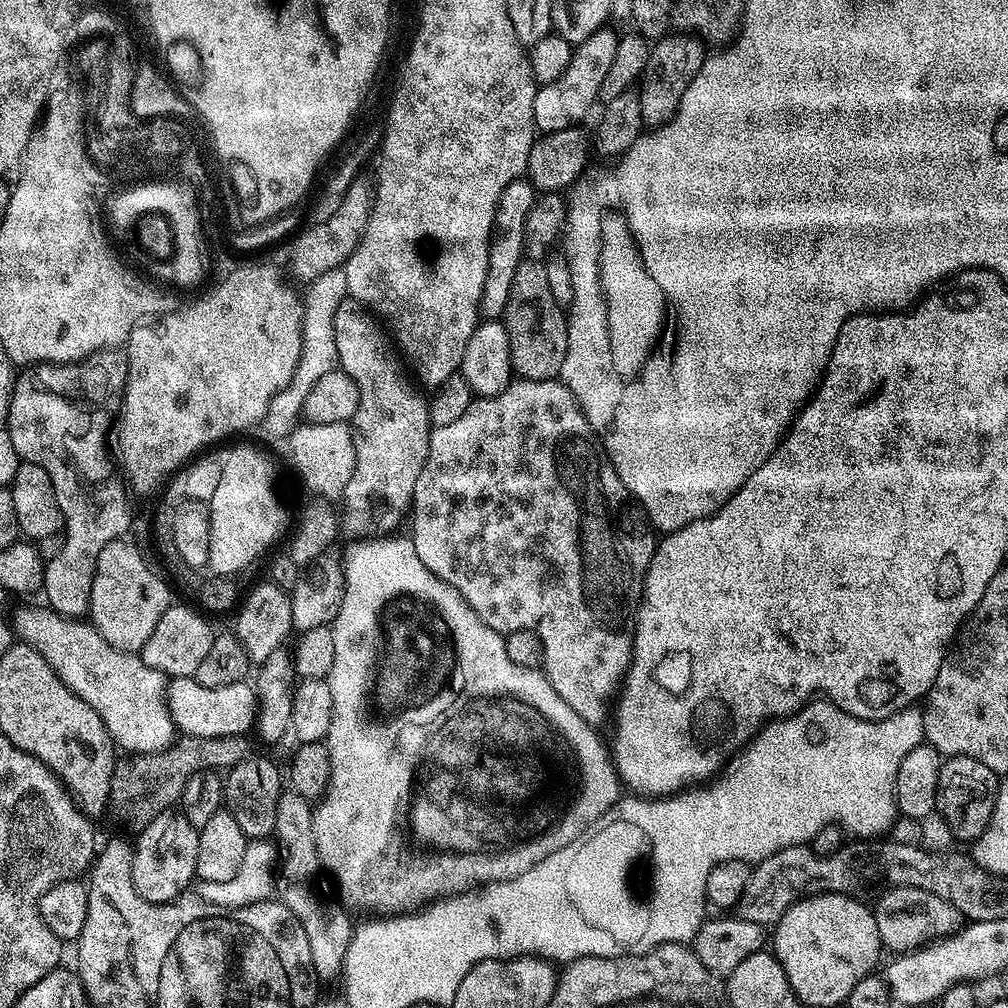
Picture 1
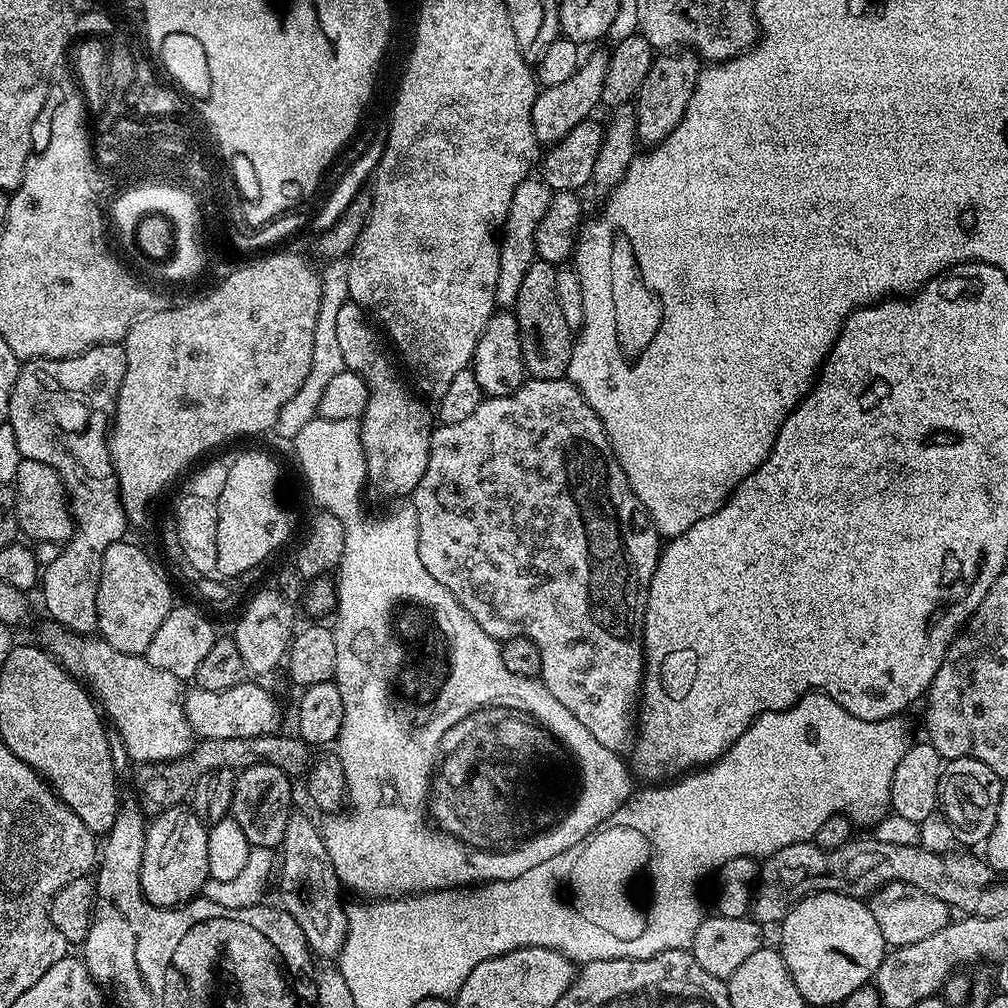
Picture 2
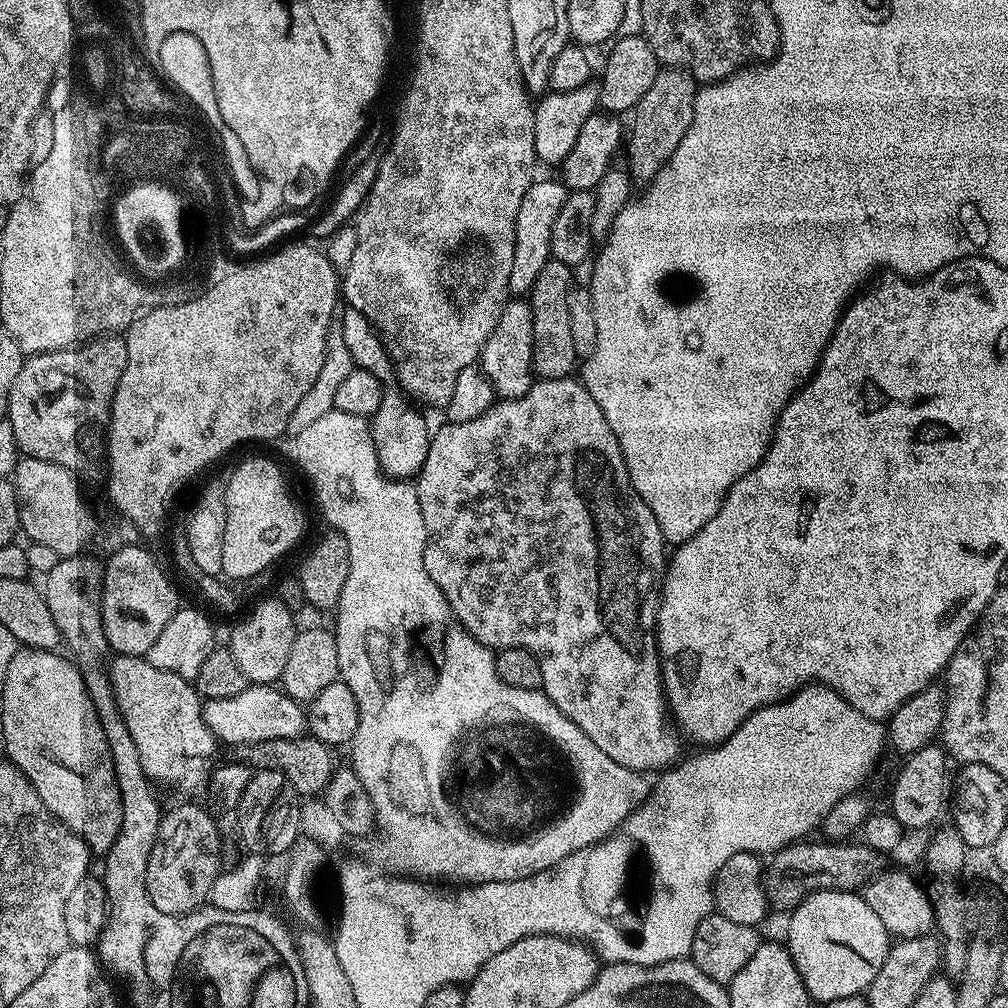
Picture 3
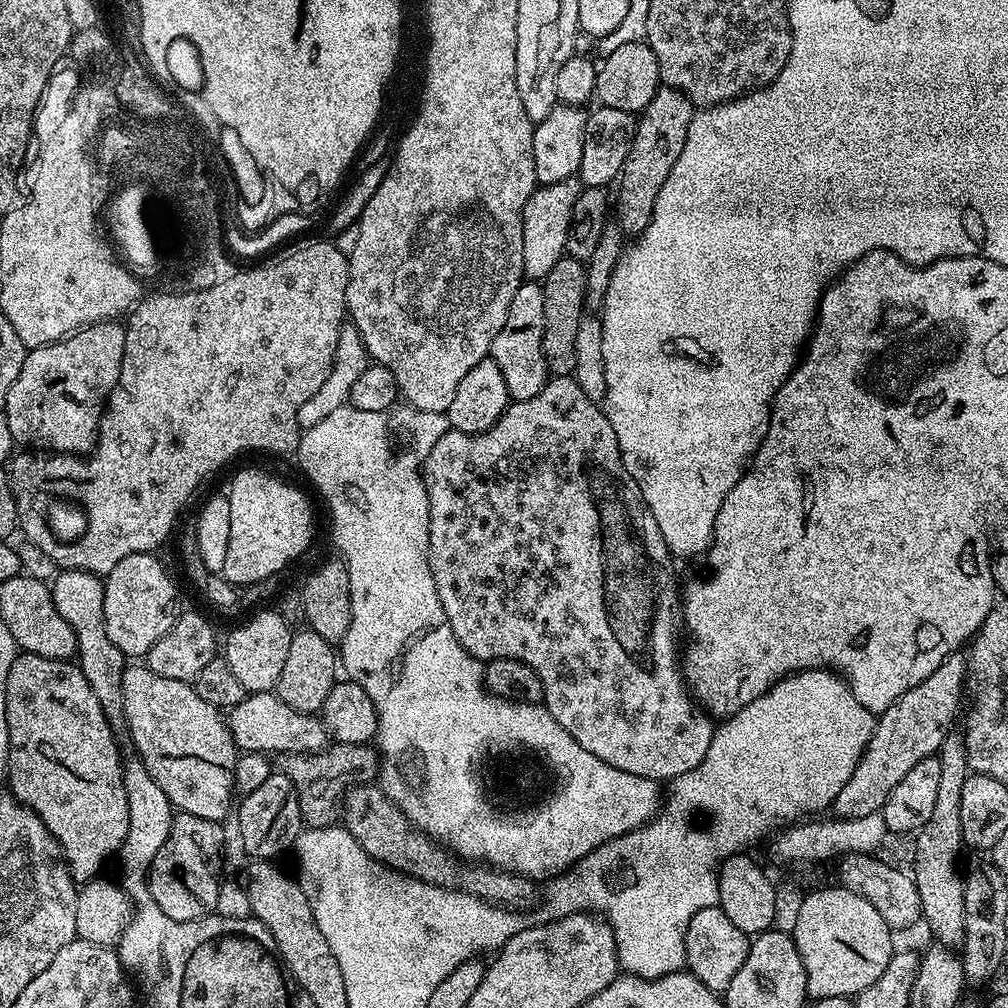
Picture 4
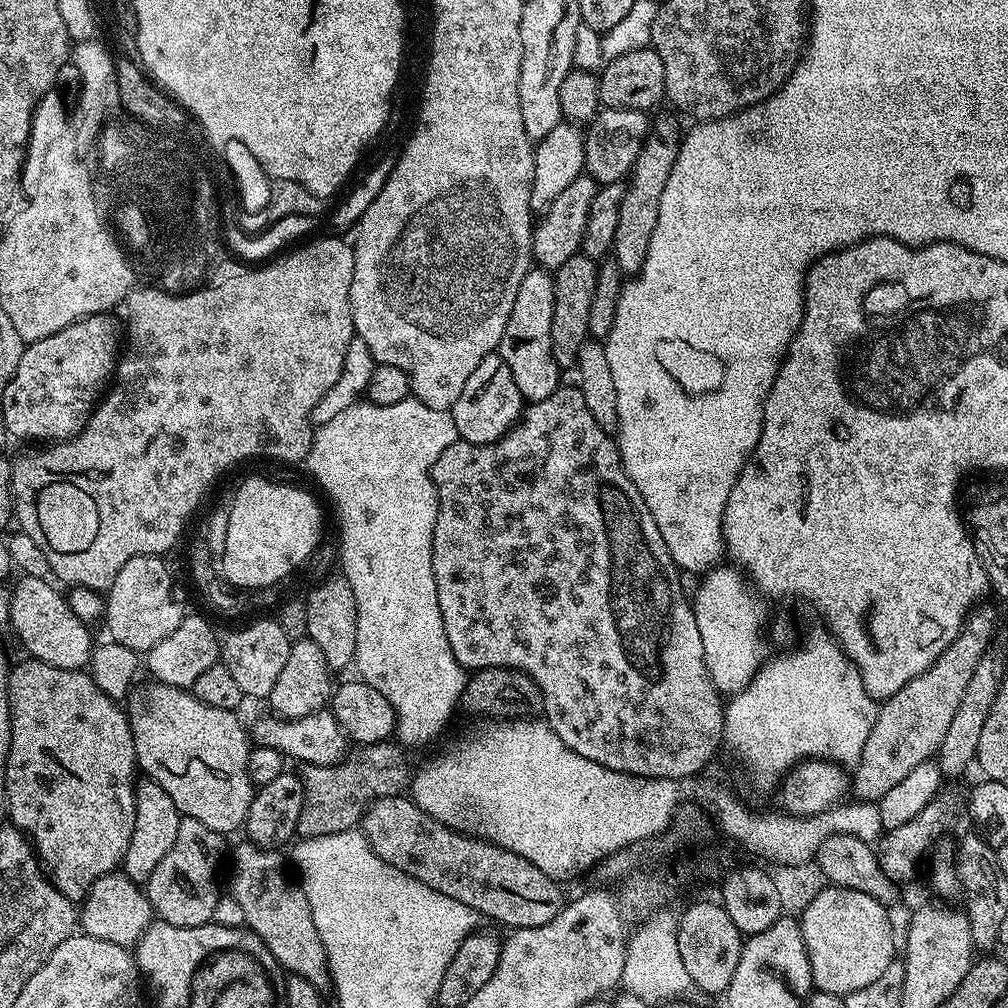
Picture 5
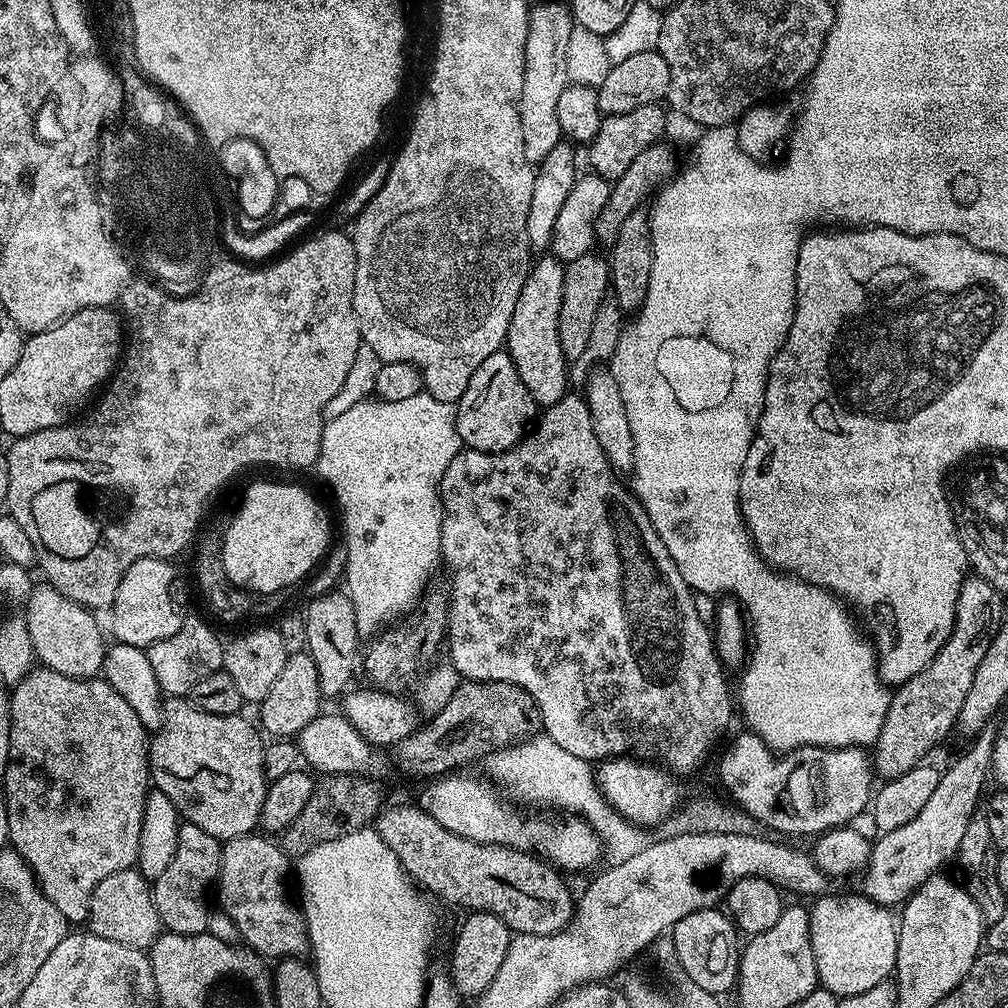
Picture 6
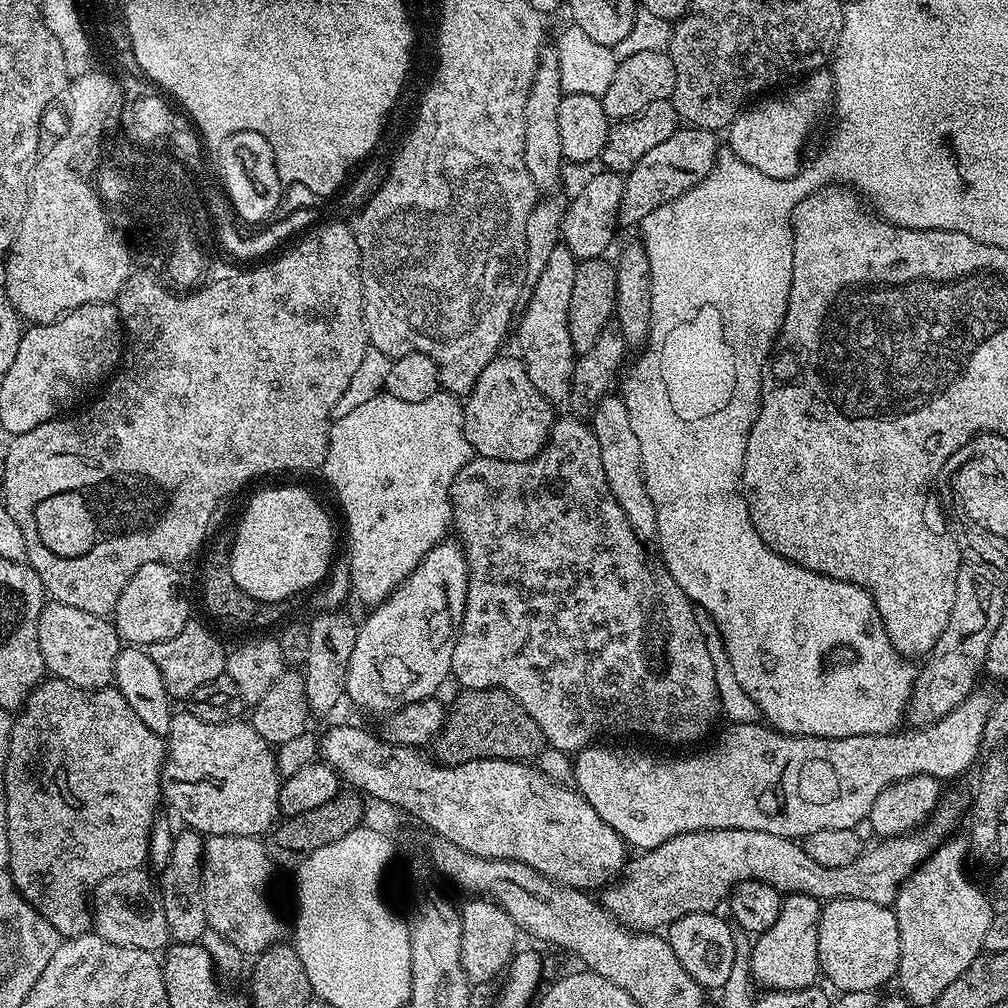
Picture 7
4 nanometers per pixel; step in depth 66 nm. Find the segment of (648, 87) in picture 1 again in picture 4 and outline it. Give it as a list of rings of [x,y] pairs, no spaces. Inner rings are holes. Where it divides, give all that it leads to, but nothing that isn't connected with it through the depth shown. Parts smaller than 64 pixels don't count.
[[[661,86],[644,111],[639,113],[632,148],[626,154],[624,169],[618,177],[620,189],[614,192],[614,220],[625,237],[635,238],[646,230],[654,202],[658,202],[658,190],[662,190],[666,178],[670,178],[670,170],[674,170],[674,162],[678,162],[682,146],[686,146],[686,134],[693,115],[692,101],[667,86]]]

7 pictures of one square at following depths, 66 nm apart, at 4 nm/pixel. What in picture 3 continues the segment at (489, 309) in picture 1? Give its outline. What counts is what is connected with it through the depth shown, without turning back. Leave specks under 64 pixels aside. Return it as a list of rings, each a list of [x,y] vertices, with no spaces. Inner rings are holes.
[[[537,179],[522,197],[522,206],[518,206],[518,218],[516,219],[514,270],[510,270],[510,286],[508,287],[513,297],[524,298],[529,295],[538,274],[542,274],[542,266],[546,266],[546,262],[551,257],[550,230],[554,230],[554,222],[557,221],[562,206],[566,206],[569,191],[559,179]]]

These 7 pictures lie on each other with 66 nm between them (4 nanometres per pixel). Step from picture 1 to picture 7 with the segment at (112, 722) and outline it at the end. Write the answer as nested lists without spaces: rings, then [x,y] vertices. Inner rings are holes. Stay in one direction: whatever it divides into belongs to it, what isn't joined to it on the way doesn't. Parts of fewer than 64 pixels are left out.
[[[181,710],[172,720],[172,729],[166,732],[166,755],[164,758],[164,769],[160,775],[160,791],[166,804],[169,804],[182,819],[185,820],[187,827],[193,832],[199,832],[205,837],[210,836],[254,836],[263,837],[265,834],[275,829],[278,821],[281,819],[280,803],[278,802],[278,794],[280,793],[280,785],[282,777],[278,766],[276,765],[276,753],[273,745],[267,744],[262,737],[255,732],[251,723],[247,719],[241,718],[231,720],[225,724],[215,724],[214,722],[206,722],[202,718],[198,718],[193,712]]]

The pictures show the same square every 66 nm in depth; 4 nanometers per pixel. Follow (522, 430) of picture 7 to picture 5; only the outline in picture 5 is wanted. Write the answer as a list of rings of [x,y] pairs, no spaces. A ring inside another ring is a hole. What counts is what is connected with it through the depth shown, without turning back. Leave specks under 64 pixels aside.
[[[493,354],[478,362],[474,374],[466,378],[466,387],[450,411],[459,439],[468,444],[493,444],[516,425],[525,407],[524,395],[518,390],[518,385],[510,375],[510,366],[506,366],[499,354]]]

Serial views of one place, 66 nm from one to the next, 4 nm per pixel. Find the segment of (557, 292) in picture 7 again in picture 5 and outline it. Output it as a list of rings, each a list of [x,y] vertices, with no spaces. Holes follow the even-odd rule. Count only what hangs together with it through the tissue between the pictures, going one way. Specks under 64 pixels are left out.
[[[539,266],[528,269],[526,278],[522,278],[522,286],[518,286],[518,298],[514,298],[514,310],[510,310],[510,318],[506,322],[506,330],[502,330],[502,338],[498,354],[510,366],[510,375],[518,385],[528,404],[542,402],[542,398],[550,398],[556,388],[561,387],[562,370],[554,362],[554,350],[550,338],[550,322],[554,322],[554,282],[553,273]]]

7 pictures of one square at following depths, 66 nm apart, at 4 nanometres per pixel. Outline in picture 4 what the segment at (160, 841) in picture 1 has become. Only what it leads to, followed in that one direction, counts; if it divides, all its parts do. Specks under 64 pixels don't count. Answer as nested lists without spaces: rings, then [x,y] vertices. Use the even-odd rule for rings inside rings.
[[[181,812],[173,815],[170,834],[166,842],[162,842],[162,850],[158,850],[148,871],[148,895],[154,898],[158,910],[162,910],[166,918],[190,922],[215,913],[222,883],[220,867],[224,864],[224,832],[220,828],[223,827],[217,821],[198,818],[194,814]]]

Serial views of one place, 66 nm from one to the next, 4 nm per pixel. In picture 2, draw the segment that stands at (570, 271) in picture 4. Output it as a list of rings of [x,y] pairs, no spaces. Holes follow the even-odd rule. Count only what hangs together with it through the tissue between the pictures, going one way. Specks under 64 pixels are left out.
[[[535,259],[525,270],[522,290],[514,305],[514,315],[520,331],[520,345],[525,373],[533,380],[562,380],[567,377],[568,363],[574,343],[574,328],[567,324],[555,294],[557,265]]]

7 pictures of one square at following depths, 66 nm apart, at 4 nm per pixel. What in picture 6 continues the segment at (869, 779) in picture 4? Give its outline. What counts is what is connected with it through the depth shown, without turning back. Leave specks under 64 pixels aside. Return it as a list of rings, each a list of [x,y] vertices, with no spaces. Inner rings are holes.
[[[983,575],[964,577],[950,638],[946,638],[942,650],[934,654],[923,670],[892,692],[886,722],[882,722],[882,730],[874,745],[874,772],[877,777],[893,780],[906,774],[906,770],[915,768],[927,757],[924,755],[948,731],[955,729],[962,702],[966,702],[966,694],[970,694],[970,682],[974,682],[974,670],[978,670],[990,642],[994,642],[994,634],[998,634],[998,622],[1002,622],[1005,606],[1005,597]]]

